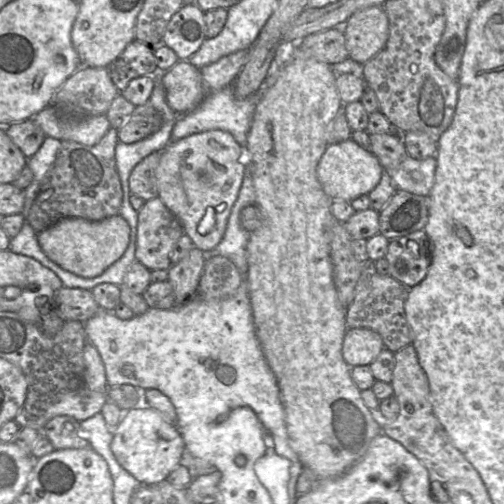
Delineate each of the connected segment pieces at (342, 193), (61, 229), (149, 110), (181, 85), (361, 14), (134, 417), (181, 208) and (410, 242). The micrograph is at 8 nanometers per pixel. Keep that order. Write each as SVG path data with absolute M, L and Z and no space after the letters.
M351 138L329 144L324 151L316 169L316 174L323 191L332 200L351 202L354 198L368 194L379 183L384 168L377 157L361 148Z
M120 214L100 221L70 217L44 229L37 234L37 239L46 256L61 268L83 278L94 278L124 254L129 244L130 227Z
M149 102L135 106L134 111L118 130L118 141L130 144L156 133L163 124L159 111Z
M178 61L162 76L166 101L179 115L194 110L204 100L204 85L200 69L185 61Z
M370 6L353 13L343 24L348 58L365 64L386 44L388 17L382 6Z
M132 408L123 413L118 425L112 429L113 439L111 451L117 462L135 477L142 485L158 484L178 466L186 453L183 438L176 426L168 423L156 410L145 408Z
M209 130L171 141L162 151L156 170L158 197L181 223L184 234L202 251L210 251L222 240L232 207L245 174L245 148L227 131Z
M418 230L390 240L385 258L389 262L390 275L407 288L412 288L421 283L428 273L432 261L430 239L424 230Z

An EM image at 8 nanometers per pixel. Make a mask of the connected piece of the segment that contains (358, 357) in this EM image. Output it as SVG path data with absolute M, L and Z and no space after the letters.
M348 328L343 341L343 358L351 368L370 365L384 348L379 333L368 328Z

